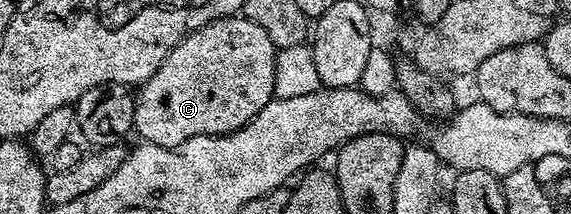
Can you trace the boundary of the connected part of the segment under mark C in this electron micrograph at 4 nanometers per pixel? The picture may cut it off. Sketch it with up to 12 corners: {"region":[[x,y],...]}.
{"region":[[243,17],[192,31],[135,96],[134,131],[229,135],[276,95],[278,49]]}

